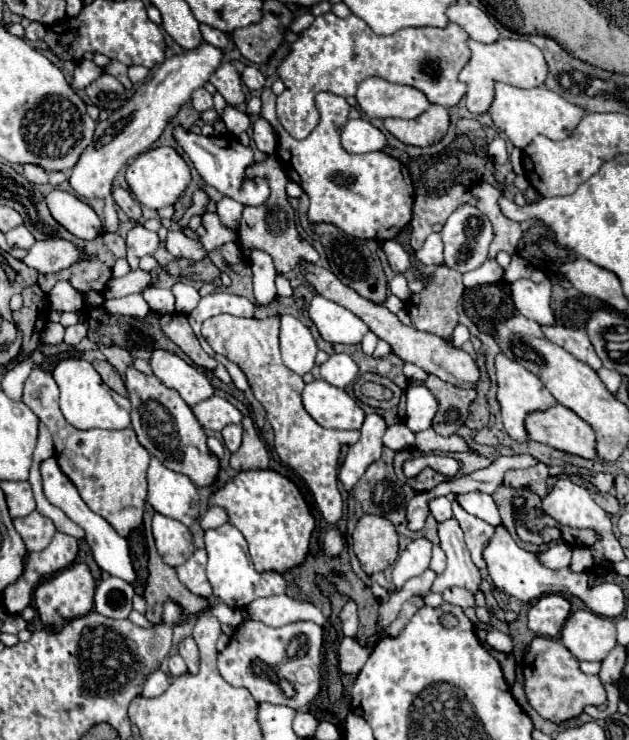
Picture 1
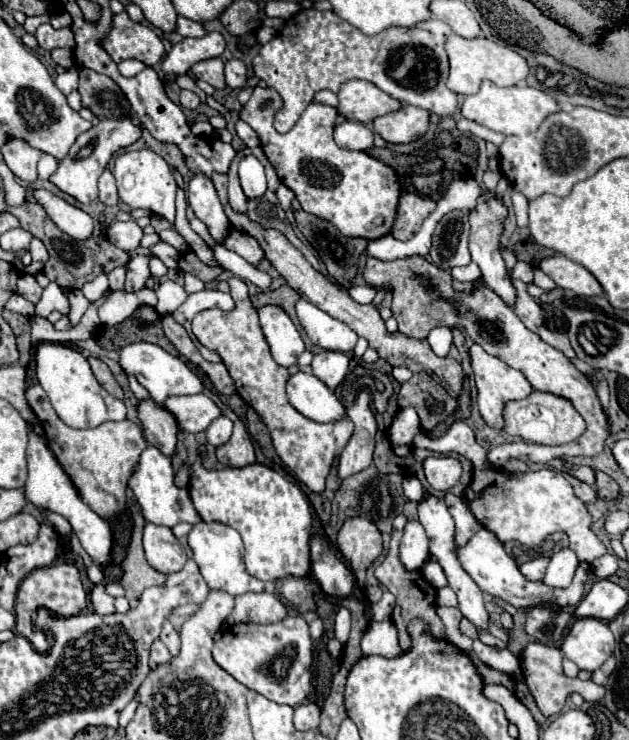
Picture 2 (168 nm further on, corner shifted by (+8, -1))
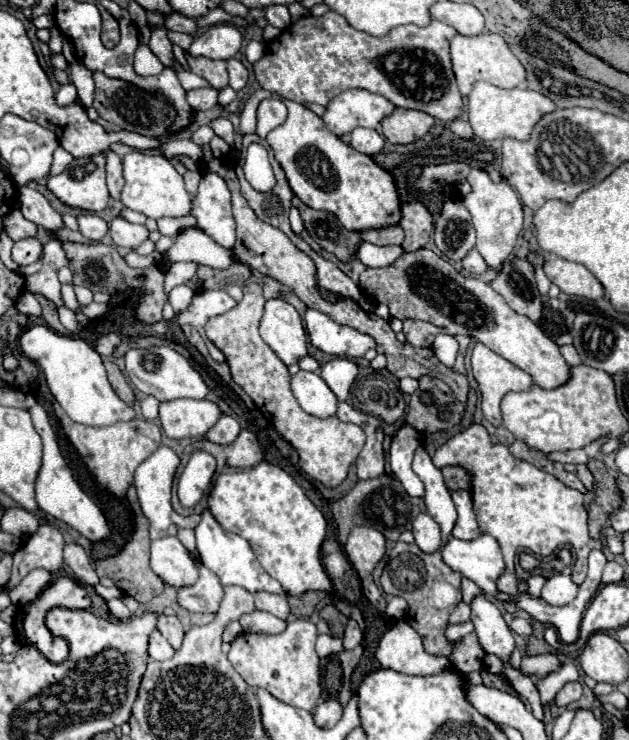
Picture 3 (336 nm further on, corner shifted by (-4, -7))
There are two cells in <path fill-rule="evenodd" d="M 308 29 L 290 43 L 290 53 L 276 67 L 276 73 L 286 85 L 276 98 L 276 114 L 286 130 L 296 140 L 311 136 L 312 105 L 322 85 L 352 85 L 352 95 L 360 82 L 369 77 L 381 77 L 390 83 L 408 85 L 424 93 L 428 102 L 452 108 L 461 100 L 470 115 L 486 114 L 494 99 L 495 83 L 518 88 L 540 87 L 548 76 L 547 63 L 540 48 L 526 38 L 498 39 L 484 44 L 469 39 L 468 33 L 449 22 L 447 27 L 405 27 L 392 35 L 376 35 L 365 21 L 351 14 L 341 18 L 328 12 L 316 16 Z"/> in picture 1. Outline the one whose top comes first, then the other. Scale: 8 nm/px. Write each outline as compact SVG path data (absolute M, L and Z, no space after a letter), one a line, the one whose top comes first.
M328 12L316 16L308 29L290 43L290 53L276 67L276 73L286 85L276 98L276 114L286 130L296 140L311 136L312 105L322 85L352 85L352 95L360 82L369 77L381 77L390 83L408 85L424 93L428 102L452 108L465 98L467 86L459 81L460 70L470 60L469 36L460 25L449 22L447 27L405 27L392 35L376 35L365 21L351 14L341 18Z
M526 38L498 39L494 43L484 44L469 39L470 60L460 70L458 79L467 86L465 107L470 115L486 114L494 99L495 83L502 82L518 88L540 87L548 76L547 63L540 48Z

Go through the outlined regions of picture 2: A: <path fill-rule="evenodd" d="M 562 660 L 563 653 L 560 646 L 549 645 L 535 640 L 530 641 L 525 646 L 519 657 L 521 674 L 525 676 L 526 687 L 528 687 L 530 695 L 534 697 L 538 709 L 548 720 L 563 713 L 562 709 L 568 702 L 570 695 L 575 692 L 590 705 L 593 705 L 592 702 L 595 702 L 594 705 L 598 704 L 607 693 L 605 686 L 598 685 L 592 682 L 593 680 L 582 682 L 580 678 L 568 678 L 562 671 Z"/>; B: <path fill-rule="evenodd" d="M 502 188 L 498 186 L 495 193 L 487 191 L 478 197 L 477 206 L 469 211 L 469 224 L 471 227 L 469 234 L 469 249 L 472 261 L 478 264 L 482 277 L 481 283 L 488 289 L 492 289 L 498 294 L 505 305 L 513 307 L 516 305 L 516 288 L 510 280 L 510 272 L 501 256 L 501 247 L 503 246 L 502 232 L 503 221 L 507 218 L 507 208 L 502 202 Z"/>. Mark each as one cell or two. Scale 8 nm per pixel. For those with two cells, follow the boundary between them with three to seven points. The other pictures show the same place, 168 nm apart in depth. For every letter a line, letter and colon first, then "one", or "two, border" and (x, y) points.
A: one
B: one

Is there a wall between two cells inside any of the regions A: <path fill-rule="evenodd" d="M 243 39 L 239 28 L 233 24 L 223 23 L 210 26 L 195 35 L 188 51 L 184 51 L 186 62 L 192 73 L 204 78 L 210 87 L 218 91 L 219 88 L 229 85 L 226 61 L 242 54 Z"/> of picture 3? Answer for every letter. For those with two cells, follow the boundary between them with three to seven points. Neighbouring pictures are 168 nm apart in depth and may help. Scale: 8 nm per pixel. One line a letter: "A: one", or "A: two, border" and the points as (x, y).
A: two, border (187, 52), (191, 55), (203, 55), (225, 61)

